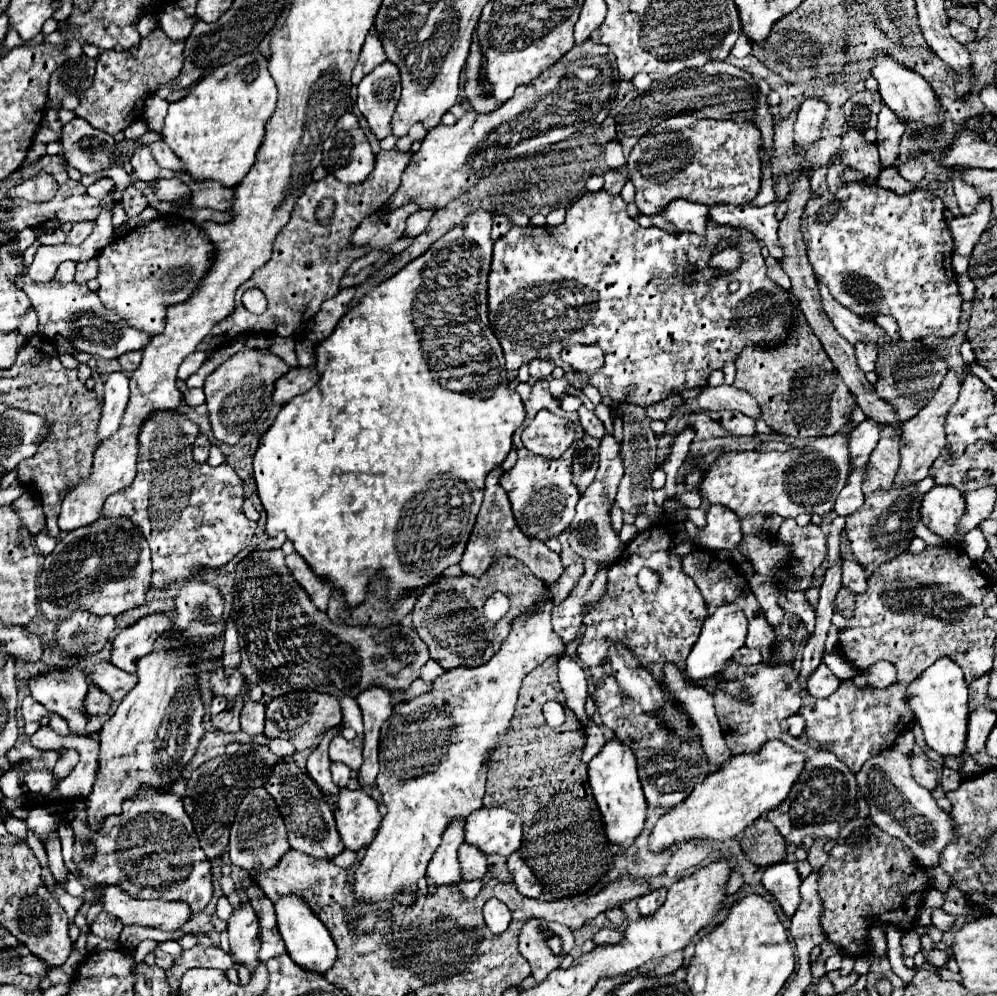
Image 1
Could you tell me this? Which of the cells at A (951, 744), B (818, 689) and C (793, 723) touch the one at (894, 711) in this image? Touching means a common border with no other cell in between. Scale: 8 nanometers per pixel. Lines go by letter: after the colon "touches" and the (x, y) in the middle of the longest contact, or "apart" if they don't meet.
A: touches (907, 704)
B: touches (833, 691)
C: touches (803, 722)

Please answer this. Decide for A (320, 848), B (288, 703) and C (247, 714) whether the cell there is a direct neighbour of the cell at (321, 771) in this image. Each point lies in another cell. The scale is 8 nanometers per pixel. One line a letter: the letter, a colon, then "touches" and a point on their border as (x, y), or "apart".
A: touches (319, 789)
B: touches (322, 734)
C: apart

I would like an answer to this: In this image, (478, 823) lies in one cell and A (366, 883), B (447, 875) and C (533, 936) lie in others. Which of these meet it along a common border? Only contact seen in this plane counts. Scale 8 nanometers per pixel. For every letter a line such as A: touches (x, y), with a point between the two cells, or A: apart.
A: touches (473, 811)
B: touches (463, 830)
C: apart

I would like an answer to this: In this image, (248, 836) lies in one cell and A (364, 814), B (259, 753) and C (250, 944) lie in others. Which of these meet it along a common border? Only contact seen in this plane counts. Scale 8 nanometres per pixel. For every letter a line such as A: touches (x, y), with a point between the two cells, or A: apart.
A: apart
B: touches (235, 815)
C: apart

